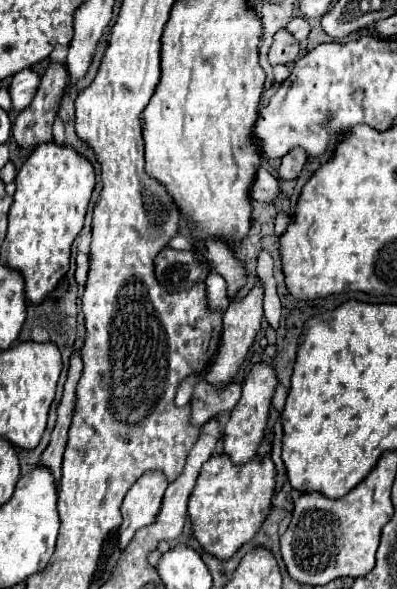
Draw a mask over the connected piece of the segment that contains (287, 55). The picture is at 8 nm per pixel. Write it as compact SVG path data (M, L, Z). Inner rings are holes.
M285 28L279 30L273 36L273 44L271 44L271 50L269 50L271 66L277 66L277 64L289 66L297 60L297 54L299 54L299 42Z

